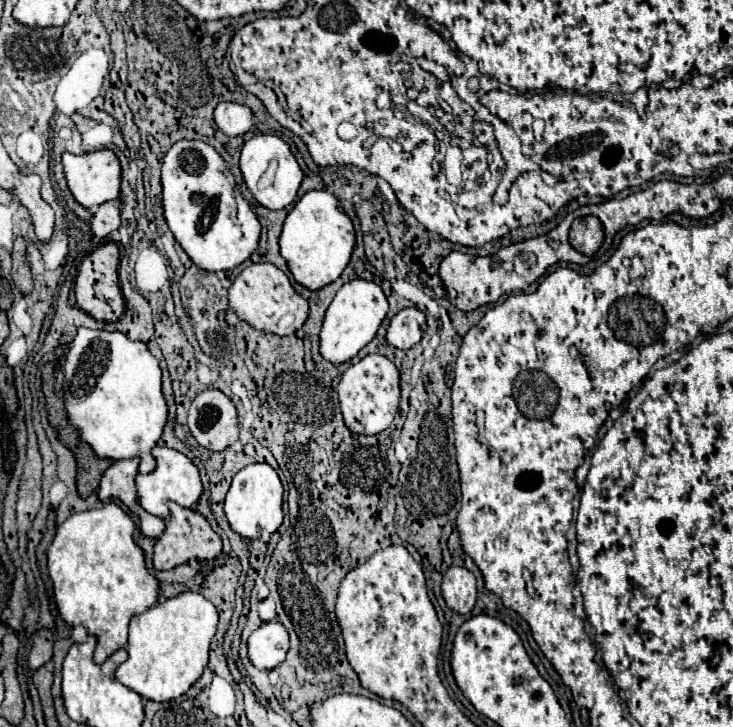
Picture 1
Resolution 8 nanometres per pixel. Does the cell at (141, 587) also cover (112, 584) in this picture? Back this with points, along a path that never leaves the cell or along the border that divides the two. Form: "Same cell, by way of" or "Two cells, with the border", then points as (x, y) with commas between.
Same cell, by way of (130, 590)

